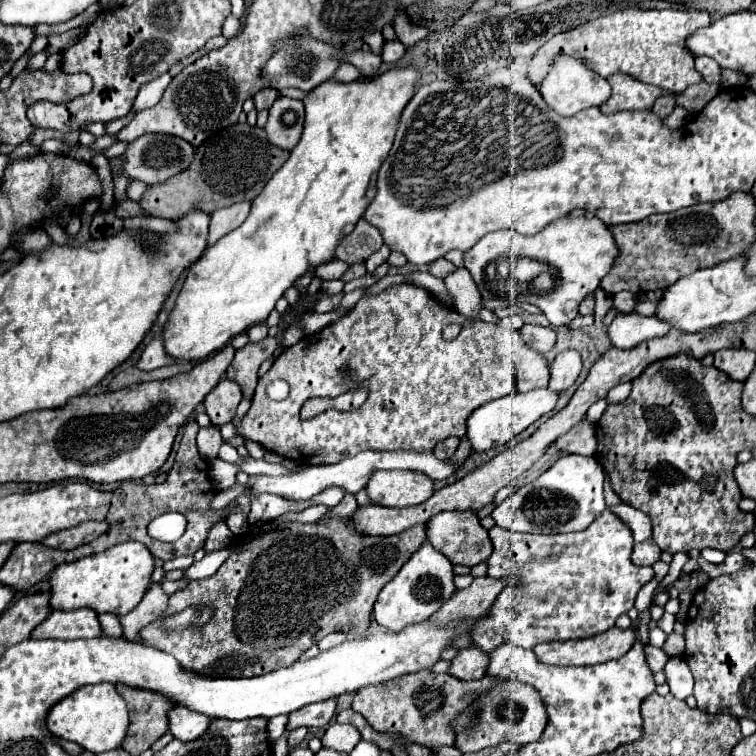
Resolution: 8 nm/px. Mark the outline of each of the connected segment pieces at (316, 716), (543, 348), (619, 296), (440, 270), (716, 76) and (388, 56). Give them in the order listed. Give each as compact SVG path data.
M324 701L324 703L312 703L308 707L304 707L304 711L294 711L292 715L288 715L288 723L286 729L298 729L298 727L324 727L332 721L334 711L336 709L336 701Z
M522 325L520 333L522 333L522 341L538 353L548 353L556 343L556 332L552 327Z
M616 293L614 295L614 307L620 313L632 313L638 303L638 297L634 293Z
M438 259L438 261L434 261L432 267L430 267L430 273L432 273L434 277L440 277L440 279L448 277L452 271L456 271L456 265L450 263L450 261L446 261L446 259Z
M696 57L696 71L702 75L706 83L720 83L722 71L714 59L708 57Z
M392 41L392 43L384 43L384 49L382 49L382 61L384 63L394 63L394 61L400 61L406 53L406 47L400 43L400 41Z

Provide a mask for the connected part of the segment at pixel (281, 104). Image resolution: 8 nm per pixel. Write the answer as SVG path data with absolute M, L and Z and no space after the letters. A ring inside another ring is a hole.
M278 97L270 107L270 115L264 131L272 145L290 151L300 141L302 125L304 125L302 101L290 97Z

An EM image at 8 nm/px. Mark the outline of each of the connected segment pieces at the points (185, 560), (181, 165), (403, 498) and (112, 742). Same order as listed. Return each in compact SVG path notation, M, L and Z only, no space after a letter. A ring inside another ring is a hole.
M192 555L188 557L176 557L176 559L170 559L164 563L164 571L172 571L172 569L186 569L188 565L192 565Z
M152 133L152 135L142 135L140 139L132 141L124 155L126 155L124 173L130 179L140 179L140 181L144 181L148 185L156 185L156 183L164 183L172 175L178 175L178 173L186 171L190 167L190 163L194 161L196 151L194 151L194 147L190 143L186 143L180 137Z
M376 471L366 485L366 493L376 505L420 505L432 497L434 481L418 471Z
M100 683L80 687L80 691L56 703L52 713L48 713L46 725L50 733L60 739L74 741L90 753L104 753L110 749L118 749L122 745L128 733L130 713L124 697L116 691L116 687L112 683Z

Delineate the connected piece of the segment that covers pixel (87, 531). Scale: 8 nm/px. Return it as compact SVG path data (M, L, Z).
M86 521L86 523L80 523L68 531L60 531L56 535L48 535L48 539L44 539L42 543L46 547L52 547L52 549L76 549L80 545L86 545L94 539L98 539L102 533L106 533L110 529L110 523L108 521Z

